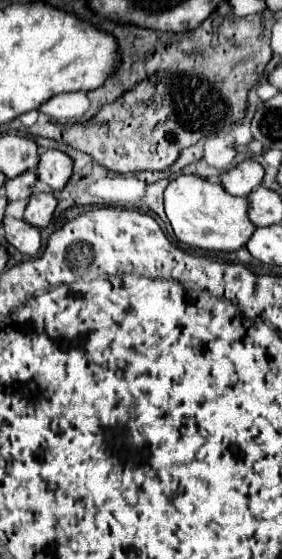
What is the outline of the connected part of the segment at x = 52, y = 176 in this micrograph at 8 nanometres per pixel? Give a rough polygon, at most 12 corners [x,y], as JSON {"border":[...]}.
{"border":[[45,150],[39,180],[61,190],[73,160],[61,150]]}

